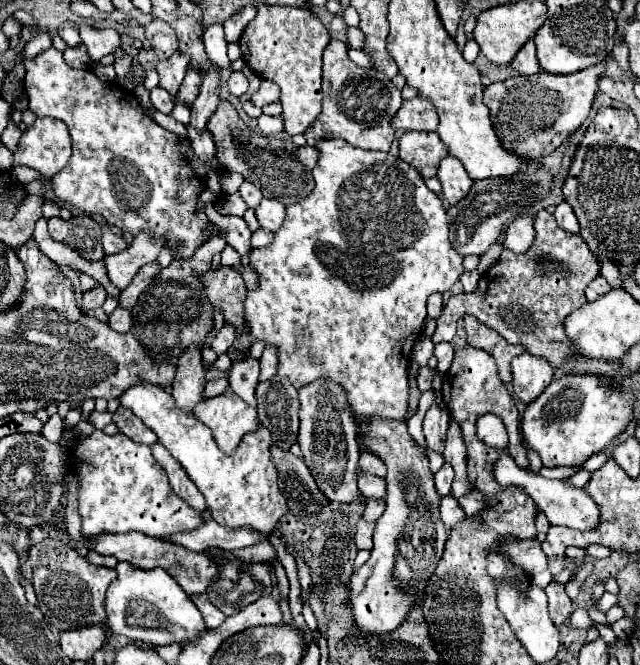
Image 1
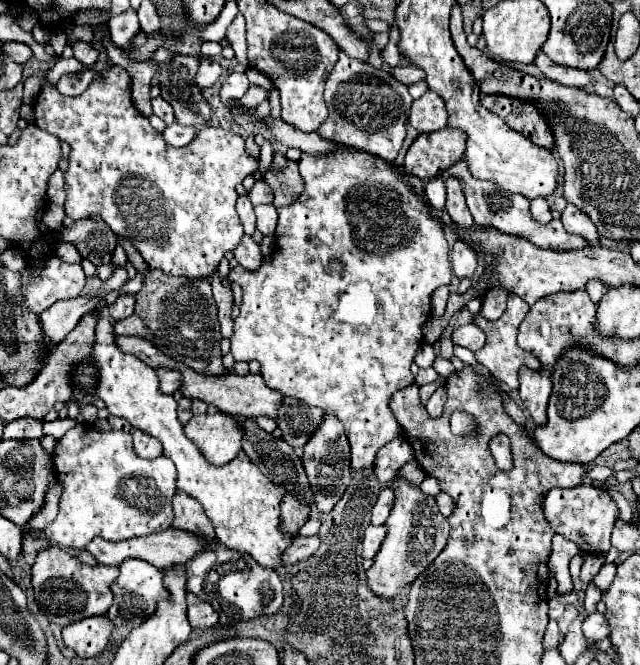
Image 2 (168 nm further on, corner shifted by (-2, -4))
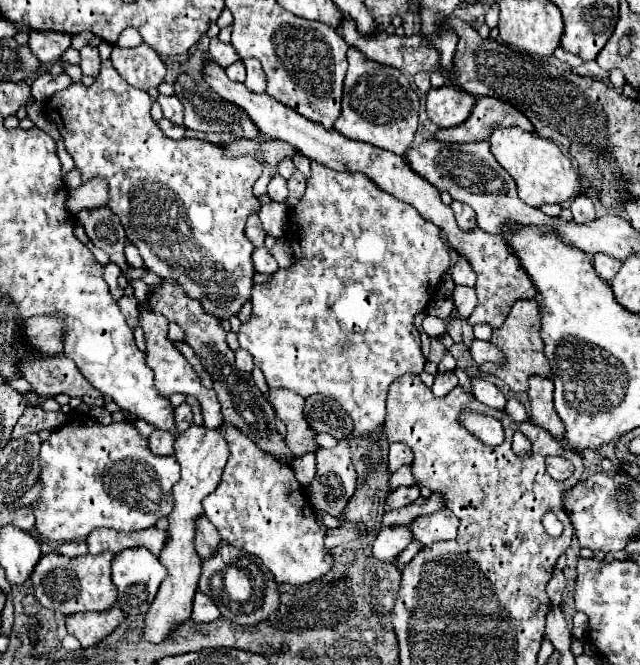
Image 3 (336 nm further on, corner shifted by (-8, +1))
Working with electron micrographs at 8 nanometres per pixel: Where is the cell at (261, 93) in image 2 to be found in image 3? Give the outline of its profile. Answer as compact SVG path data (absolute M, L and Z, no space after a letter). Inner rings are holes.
M250 57L250 59L244 59L244 65L246 65L246 81L244 85L254 91L254 93L264 93L264 85L266 85L266 75L262 71L262 65L258 59Z

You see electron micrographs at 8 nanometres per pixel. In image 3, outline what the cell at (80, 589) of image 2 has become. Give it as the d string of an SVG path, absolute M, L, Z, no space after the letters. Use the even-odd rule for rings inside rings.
M104 551L98 555L80 555L80 557L66 557L60 553L48 553L44 555L34 573L32 573L32 587L36 593L36 599L54 611L60 611L64 615L72 613L84 613L84 611L104 611L116 603L116 587L110 579L110 563L114 555Z

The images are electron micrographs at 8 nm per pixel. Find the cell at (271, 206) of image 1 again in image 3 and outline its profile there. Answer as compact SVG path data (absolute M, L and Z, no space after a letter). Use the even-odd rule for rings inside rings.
M264 203L258 211L258 217L264 225L264 231L274 237L284 235L284 225L288 223L288 207L284 203Z

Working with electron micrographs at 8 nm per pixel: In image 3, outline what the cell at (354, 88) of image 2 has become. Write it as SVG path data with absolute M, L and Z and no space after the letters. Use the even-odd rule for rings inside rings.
M356 47L348 49L348 63L350 67L344 79L342 115L334 123L334 129L348 139L364 141L396 155L404 155L414 139L420 111L420 99L412 89L408 75L396 71L394 67L370 61Z

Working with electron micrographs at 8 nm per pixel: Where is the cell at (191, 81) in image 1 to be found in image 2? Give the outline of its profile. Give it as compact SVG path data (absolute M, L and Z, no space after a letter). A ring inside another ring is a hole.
M202 58L202 60L200 60L200 68L198 68L198 72L196 72L196 86L198 86L200 90L210 88L210 86L220 78L220 72L222 72L222 68L220 68L218 62Z

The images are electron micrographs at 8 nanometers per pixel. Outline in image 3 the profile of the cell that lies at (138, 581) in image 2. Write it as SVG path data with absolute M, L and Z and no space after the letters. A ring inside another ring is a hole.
M136 547L136 549L124 549L118 555L114 555L112 561L112 581L118 587L118 607L126 615L136 615L136 613L146 613L148 607L152 605L152 599L156 597L156 591L166 575L166 569L158 561L154 553L150 553L146 547Z

